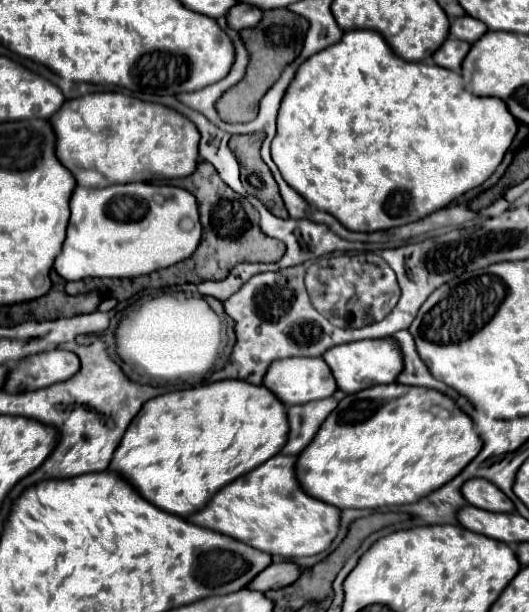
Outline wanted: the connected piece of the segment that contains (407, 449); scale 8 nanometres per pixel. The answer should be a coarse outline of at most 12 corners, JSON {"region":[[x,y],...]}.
{"region":[[445,393],[347,395],[299,455],[341,509],[415,503],[481,451]]}

